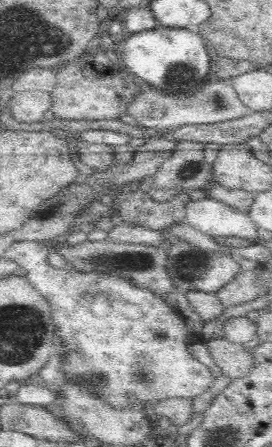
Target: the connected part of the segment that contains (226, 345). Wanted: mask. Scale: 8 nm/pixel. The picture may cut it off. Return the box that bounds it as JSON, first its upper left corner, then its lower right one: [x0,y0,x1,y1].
[204,337,253,380]

